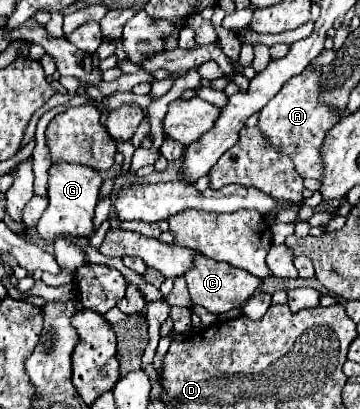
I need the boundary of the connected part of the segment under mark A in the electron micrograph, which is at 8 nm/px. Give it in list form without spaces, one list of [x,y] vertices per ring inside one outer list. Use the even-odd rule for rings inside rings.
[[[308,68],[308,72],[294,76],[260,110],[258,116],[258,130],[266,138],[268,146],[278,148],[280,154],[288,156],[302,178],[316,178],[316,180],[322,180],[324,176],[324,160],[320,156],[320,144],[324,142],[328,130],[334,128],[342,118],[338,108],[322,100],[324,90],[320,84],[320,76],[322,76],[322,68]]]

